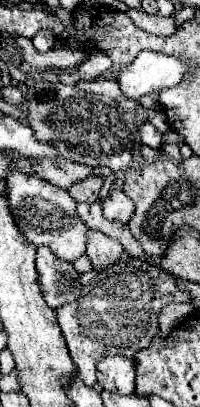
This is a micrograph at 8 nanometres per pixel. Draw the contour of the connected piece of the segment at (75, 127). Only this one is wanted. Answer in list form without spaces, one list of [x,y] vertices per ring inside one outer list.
[[[37,82],[33,88],[27,90],[29,102],[29,126],[35,130],[37,140],[51,142],[57,146],[63,158],[79,164],[87,164],[93,168],[107,166],[113,172],[127,170],[131,166],[131,152],[133,146],[139,144],[139,122],[147,120],[153,126],[159,126],[161,132],[167,132],[167,118],[161,112],[153,112],[143,108],[141,112],[127,112],[123,110],[117,100],[93,92],[79,90],[77,86],[65,84],[47,84]]]

